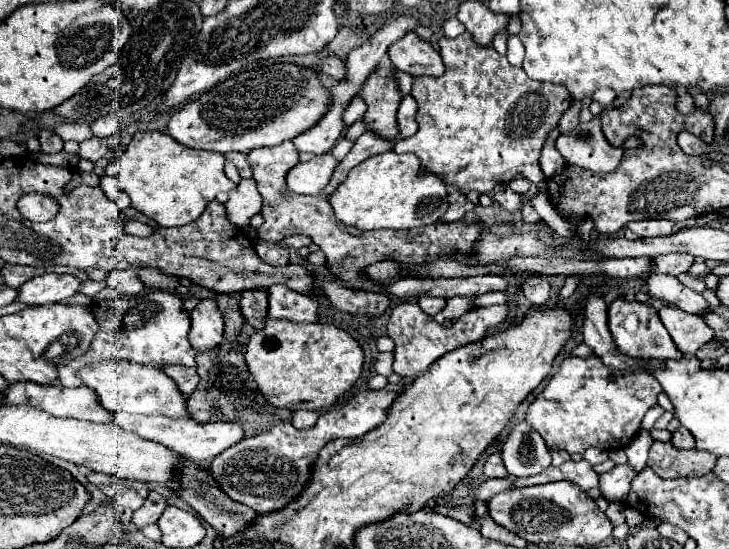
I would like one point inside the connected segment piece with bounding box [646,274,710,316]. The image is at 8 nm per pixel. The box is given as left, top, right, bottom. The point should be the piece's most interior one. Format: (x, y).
(664, 287)

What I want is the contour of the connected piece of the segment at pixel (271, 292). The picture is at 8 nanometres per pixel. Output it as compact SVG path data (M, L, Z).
M288 286L268 288L268 316L294 322L318 322L318 302Z

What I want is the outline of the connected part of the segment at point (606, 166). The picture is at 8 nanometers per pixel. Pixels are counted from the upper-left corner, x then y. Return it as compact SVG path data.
M598 118L578 124L570 134L558 136L556 146L568 164L598 174L614 172L622 160L622 150L604 138Z

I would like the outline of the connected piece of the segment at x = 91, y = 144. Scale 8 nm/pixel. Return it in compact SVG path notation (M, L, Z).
M90 138L80 144L80 156L86 160L92 160L92 162L104 158L106 152L108 152L108 144L104 138Z

